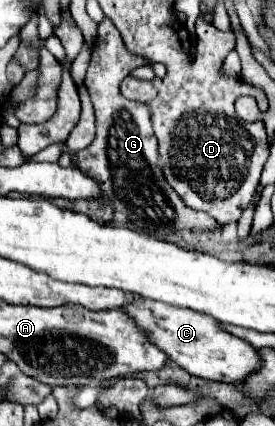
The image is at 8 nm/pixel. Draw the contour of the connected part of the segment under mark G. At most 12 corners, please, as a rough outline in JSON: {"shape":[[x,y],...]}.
{"shape":[[98,25],[84,79],[96,137],[76,165],[136,229],[216,229],[162,179],[146,103],[120,81],[150,61]]}

